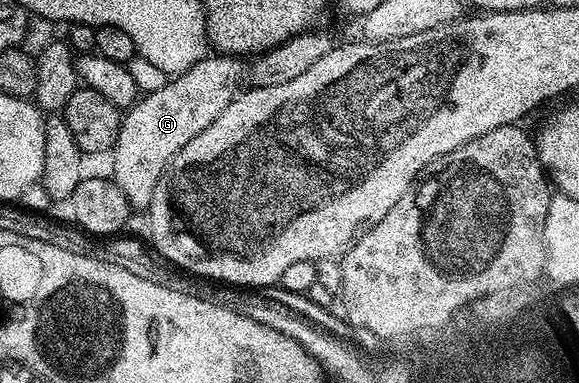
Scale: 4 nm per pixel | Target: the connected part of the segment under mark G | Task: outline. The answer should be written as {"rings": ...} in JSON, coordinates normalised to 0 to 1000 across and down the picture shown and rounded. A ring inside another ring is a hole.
{"rings":[[[361,141],[342,159],[342,170],[292,204],[280,232],[266,232],[237,256],[212,292],[207,345],[190,397],[190,465],[209,488],[230,543],[252,546],[261,535],[266,493],[273,493],[273,473],[290,444],[297,410],[328,379],[328,368],[335,368],[335,358],[342,358],[342,347],[368,321],[377,295],[408,256],[415,204],[425,196],[425,175],[415,164],[420,162],[413,151],[397,144]]]}

